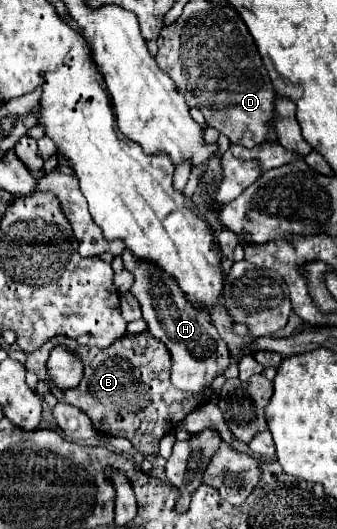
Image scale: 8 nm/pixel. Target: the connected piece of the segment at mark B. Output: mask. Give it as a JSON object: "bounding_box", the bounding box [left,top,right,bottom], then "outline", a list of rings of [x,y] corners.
{"bounding_box":[50,333,210,455],"outline":[[[150,333],[126,335],[114,341],[110,349],[74,347],[72,339],[68,347],[82,357],[84,375],[80,385],[72,389],[50,385],[56,399],[84,411],[96,431],[112,437],[126,437],[142,455],[156,455],[160,439],[174,431],[188,413],[210,401],[210,387],[200,397],[174,389],[170,383],[170,353],[166,345],[150,337]]]}

